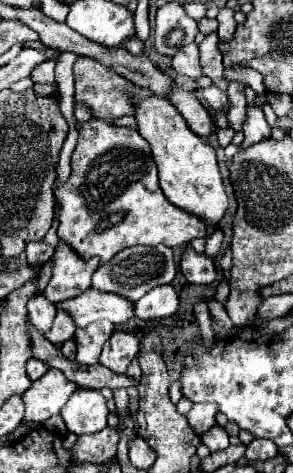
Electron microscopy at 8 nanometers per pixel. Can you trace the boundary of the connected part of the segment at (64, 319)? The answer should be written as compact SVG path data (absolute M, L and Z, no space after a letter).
M57 307L57 317L55 317L55 323L53 323L53 327L51 327L51 331L47 333L47 339L55 345L55 343L63 343L67 337L71 339L73 335L75 335L75 321L71 319L71 315L65 311L65 309L61 309L61 307Z

